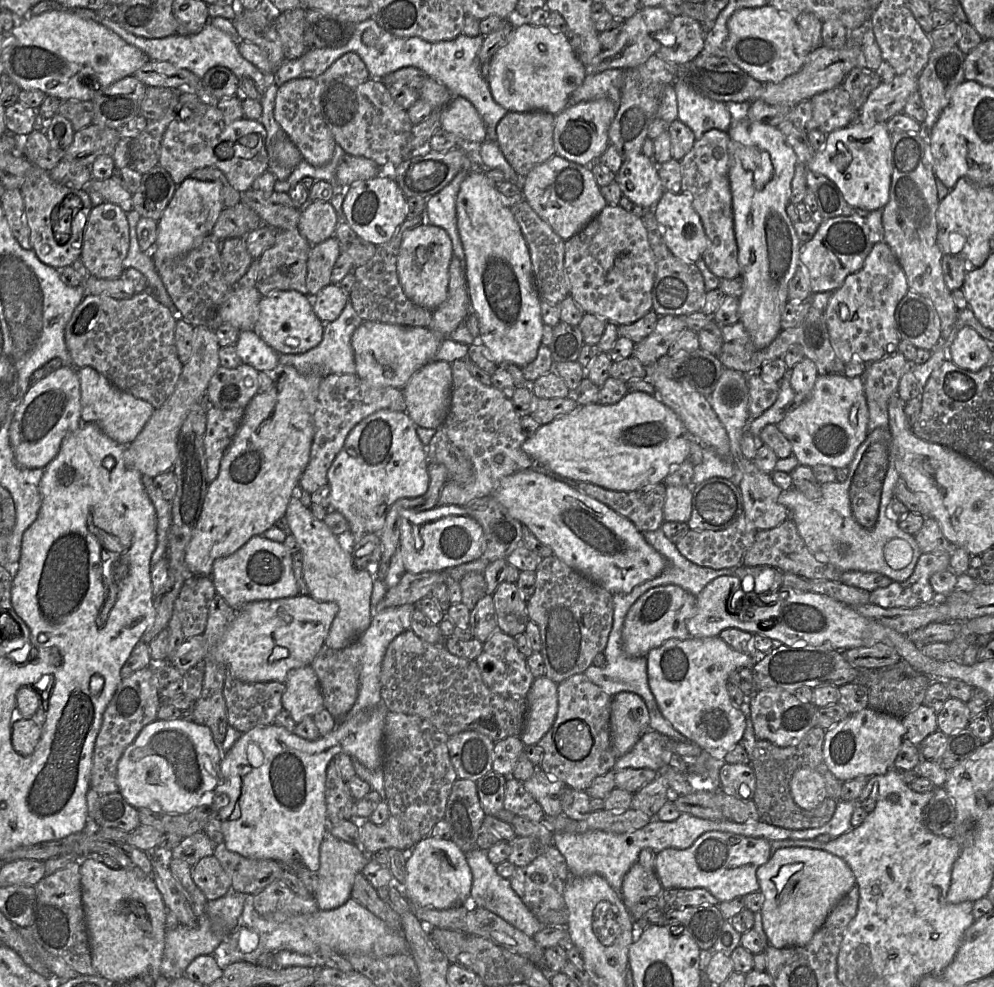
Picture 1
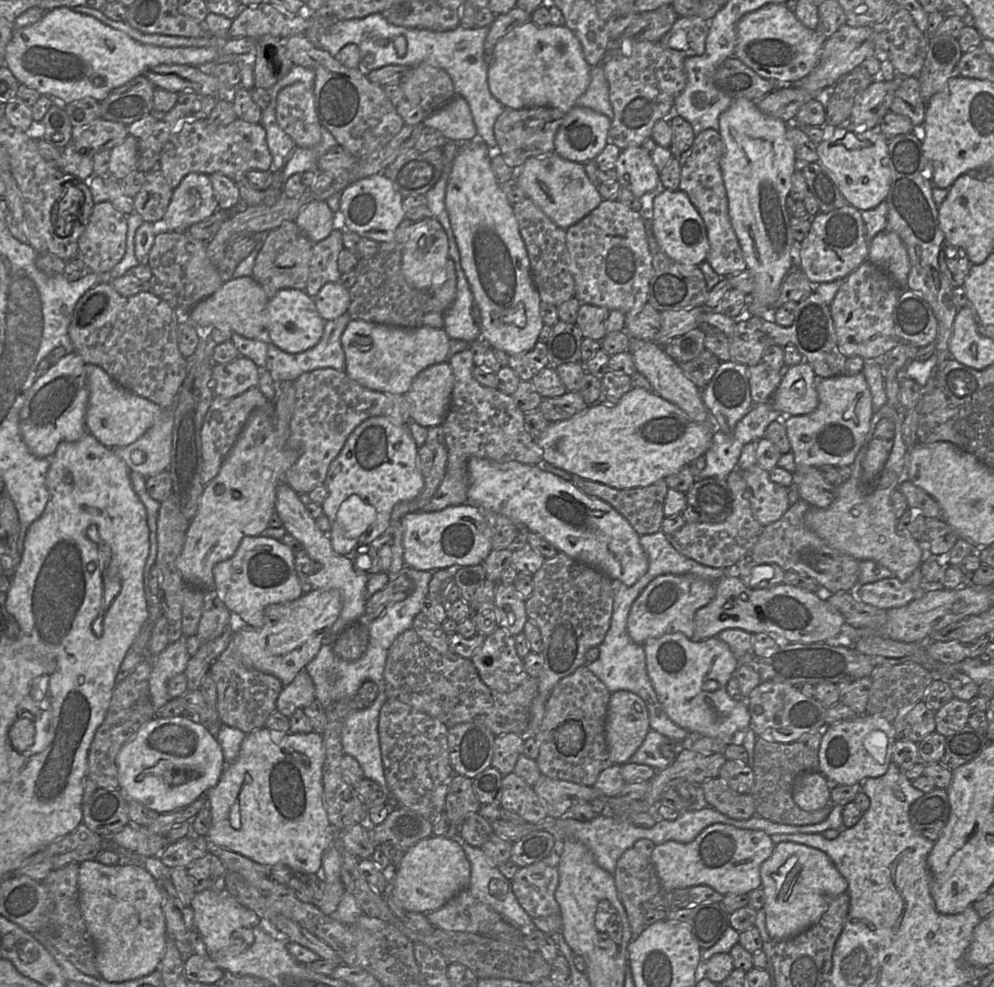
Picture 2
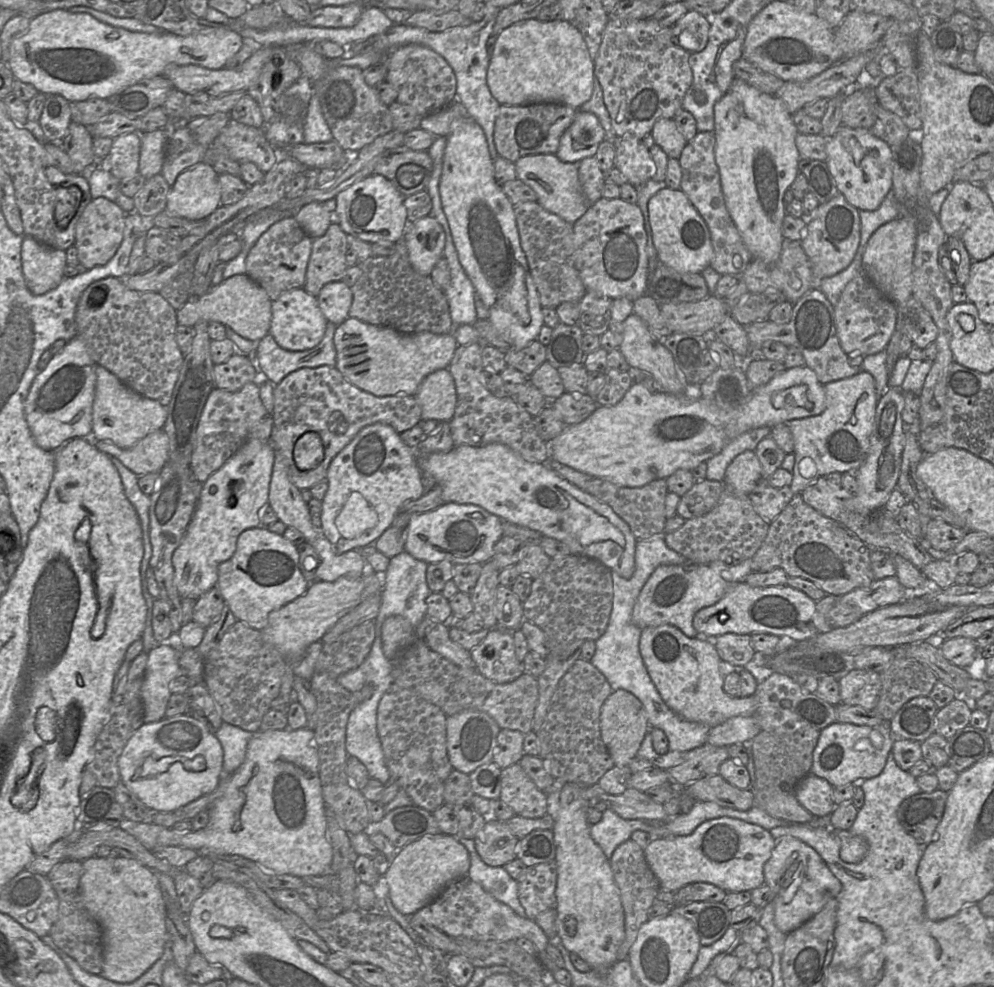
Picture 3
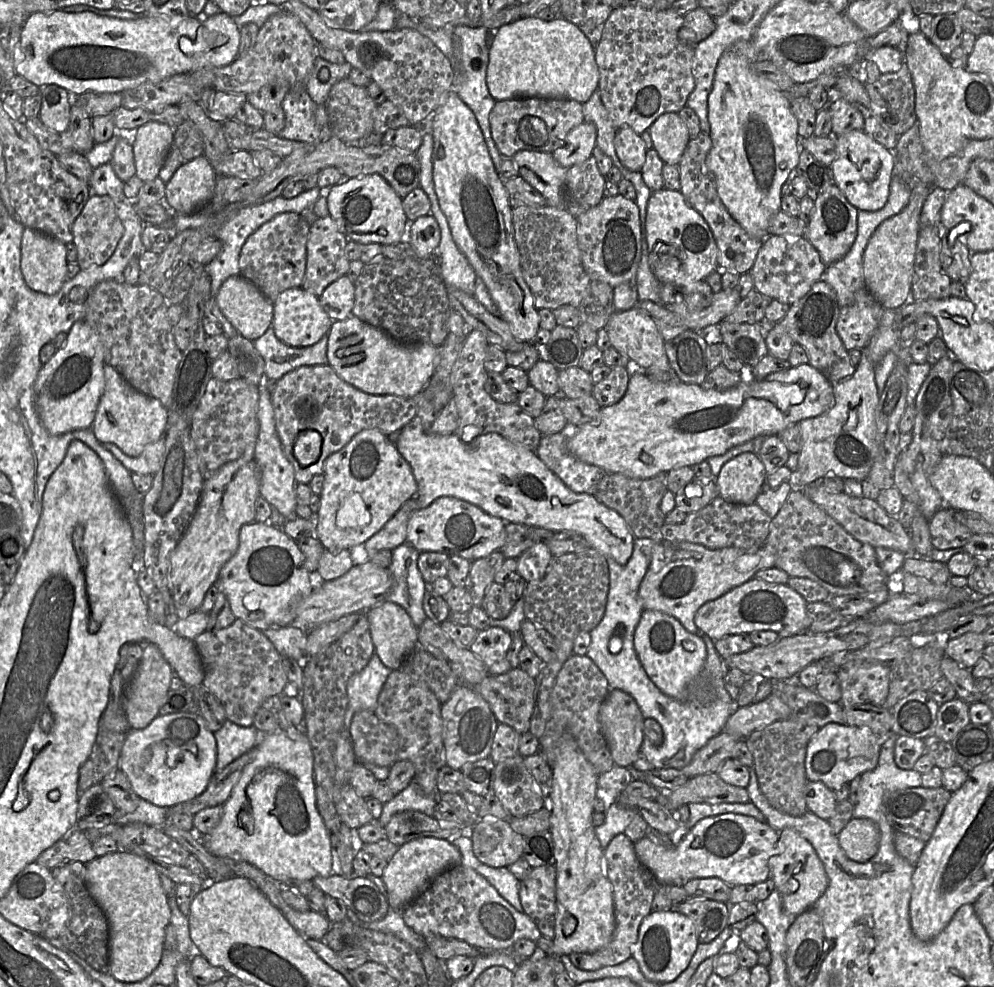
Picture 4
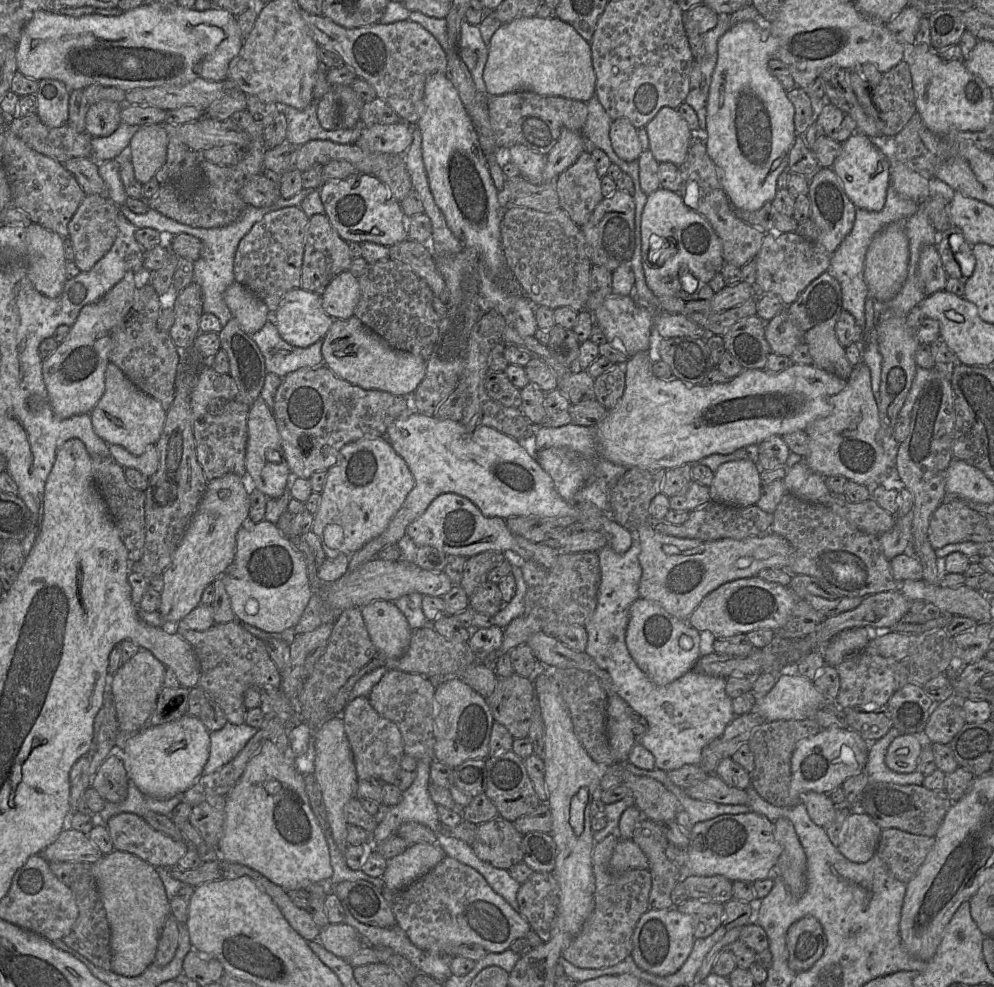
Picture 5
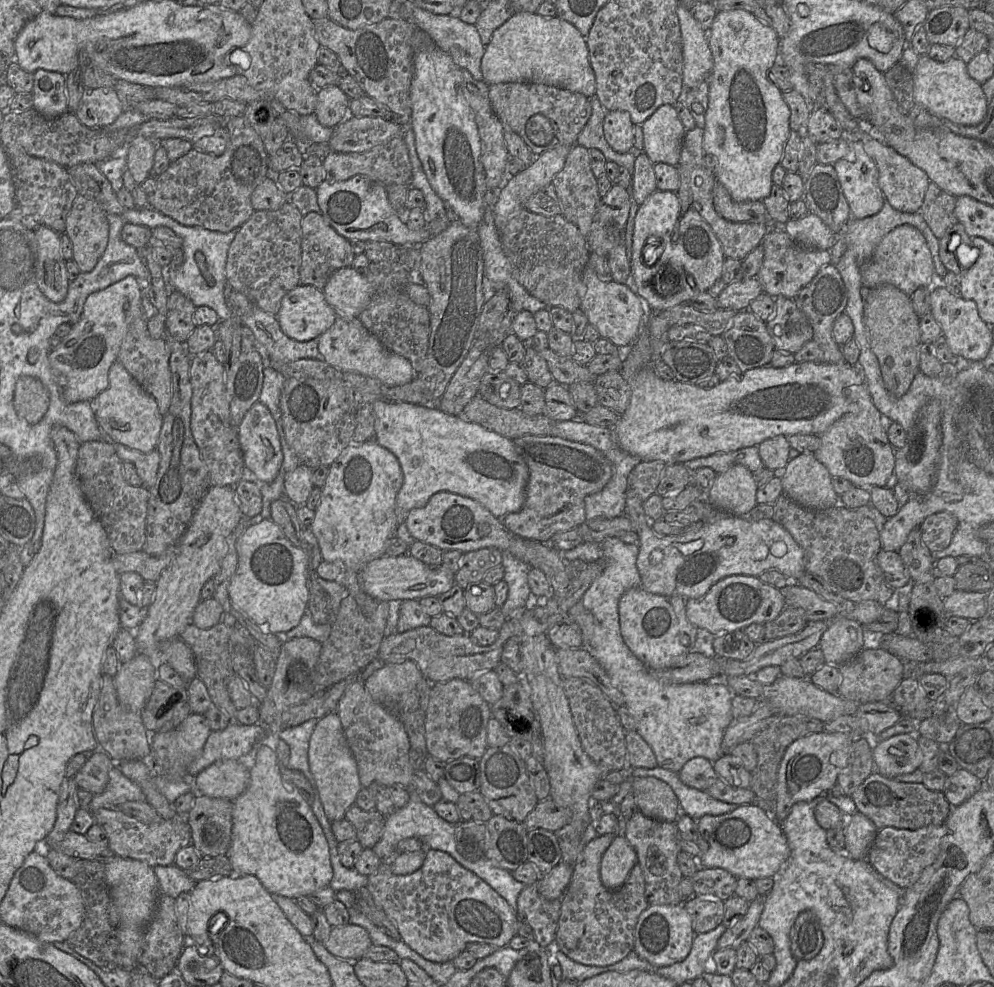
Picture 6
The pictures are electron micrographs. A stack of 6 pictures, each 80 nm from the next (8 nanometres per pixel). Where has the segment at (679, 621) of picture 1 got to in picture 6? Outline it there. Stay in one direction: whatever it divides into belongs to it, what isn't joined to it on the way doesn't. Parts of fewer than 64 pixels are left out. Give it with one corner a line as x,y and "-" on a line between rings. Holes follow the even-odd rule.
627,488
624,515
634,524
638,534
639,554
637,568
641,587
645,591
662,596
681,596
685,599
702,598
718,581
728,576
746,575
758,577
767,570
777,570
791,581
797,581
806,573
803,549
791,534
773,519
748,521
740,516
726,517
699,529
688,529
677,535
661,535
652,529
652,518
643,509
637,493
-
703,539
701,549
683,555
679,546

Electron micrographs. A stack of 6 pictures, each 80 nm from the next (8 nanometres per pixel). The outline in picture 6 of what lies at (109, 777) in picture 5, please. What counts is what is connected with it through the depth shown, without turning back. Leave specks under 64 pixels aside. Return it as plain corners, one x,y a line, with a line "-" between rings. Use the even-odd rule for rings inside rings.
104,751
89,753
87,761
75,776
78,788
93,794
104,792
109,782
109,771
114,765
115,761

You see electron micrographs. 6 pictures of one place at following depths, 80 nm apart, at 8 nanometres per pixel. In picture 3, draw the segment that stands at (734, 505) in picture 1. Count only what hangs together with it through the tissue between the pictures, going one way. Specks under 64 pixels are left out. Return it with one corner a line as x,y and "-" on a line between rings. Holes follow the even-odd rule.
696,481
691,489
681,496
677,514
688,520
708,513
718,504
724,489
723,481

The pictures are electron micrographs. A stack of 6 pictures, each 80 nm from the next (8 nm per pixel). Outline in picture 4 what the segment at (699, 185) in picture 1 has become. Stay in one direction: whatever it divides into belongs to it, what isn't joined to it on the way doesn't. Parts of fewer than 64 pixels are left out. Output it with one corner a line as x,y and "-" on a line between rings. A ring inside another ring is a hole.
700,132
698,136
690,139
678,164
680,192
686,202
703,217
713,234
718,249
718,269
741,275
751,270
763,240
750,236
729,214
720,200
715,175
706,164
711,146
709,134

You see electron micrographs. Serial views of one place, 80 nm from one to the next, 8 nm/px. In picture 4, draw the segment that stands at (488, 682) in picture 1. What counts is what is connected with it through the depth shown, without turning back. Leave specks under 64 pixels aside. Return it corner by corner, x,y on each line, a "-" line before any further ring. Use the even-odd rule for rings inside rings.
488,627
478,632
469,649
485,664
489,675
497,676
512,669
506,658
511,644
512,633
500,627

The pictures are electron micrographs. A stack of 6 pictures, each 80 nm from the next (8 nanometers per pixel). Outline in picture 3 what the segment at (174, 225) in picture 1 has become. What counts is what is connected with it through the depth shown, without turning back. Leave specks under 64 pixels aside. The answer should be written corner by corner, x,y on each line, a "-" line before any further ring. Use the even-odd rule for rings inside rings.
204,162
184,170
170,188
166,212
193,221
205,220
221,206
217,178
213,167

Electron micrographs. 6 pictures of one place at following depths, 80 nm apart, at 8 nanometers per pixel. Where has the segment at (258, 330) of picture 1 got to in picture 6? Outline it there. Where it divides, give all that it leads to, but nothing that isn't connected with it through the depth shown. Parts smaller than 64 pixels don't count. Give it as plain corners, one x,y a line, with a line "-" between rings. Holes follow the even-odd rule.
299,284
282,298
276,318
288,337
309,341
330,329
337,315
327,303
323,290

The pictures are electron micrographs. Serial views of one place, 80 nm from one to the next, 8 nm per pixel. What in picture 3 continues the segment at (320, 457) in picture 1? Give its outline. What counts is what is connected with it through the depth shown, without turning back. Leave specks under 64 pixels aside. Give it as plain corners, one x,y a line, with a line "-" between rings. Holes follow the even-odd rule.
334,366
300,368
288,374
274,385
273,430
270,443
287,467
290,481
300,490
311,487
326,479
332,459
365,426
382,423
398,433
404,432
421,421
421,407
415,396
375,396
348,382
-
306,432
316,432
324,446
322,461
313,469
301,471
294,460
296,441

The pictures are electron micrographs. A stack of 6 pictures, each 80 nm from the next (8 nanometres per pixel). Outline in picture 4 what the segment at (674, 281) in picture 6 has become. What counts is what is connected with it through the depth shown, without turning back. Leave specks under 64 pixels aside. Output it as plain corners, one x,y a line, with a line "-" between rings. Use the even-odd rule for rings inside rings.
661,189
652,192
647,205
646,214
646,242
648,251
654,251
657,259
664,265
659,271
652,271
660,283
672,283
677,286
686,286
706,277
718,269
718,249
713,234
703,219
685,200
680,191

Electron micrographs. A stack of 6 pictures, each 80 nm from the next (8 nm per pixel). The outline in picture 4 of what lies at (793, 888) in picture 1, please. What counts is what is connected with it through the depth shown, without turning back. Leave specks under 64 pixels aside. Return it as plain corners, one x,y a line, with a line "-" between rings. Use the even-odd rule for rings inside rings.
784,828
779,832
776,853
770,857
768,865
770,878
781,895
785,912
789,914
799,916
812,908
828,887
828,877
816,851
793,828

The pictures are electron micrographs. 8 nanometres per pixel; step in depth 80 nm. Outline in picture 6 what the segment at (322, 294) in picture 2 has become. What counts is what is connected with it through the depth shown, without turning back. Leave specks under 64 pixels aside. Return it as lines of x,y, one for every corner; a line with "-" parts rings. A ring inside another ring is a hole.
343,267
329,277
323,293
337,317
353,320
369,304
373,287
364,274
353,267

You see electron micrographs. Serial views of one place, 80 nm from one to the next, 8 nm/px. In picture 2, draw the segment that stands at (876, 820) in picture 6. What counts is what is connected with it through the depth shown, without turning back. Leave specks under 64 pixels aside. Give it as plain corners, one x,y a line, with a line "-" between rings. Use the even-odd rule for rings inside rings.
935,788
910,807
909,819
914,830
935,842
947,823
950,805
946,789

